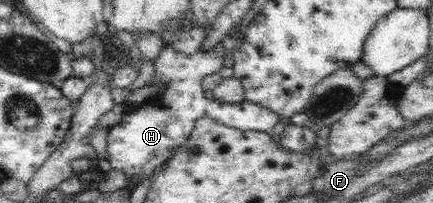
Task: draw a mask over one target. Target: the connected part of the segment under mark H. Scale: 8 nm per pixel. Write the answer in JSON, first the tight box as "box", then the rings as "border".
{"box":[106,26,281,178],"border":[[[233,26],[231,32],[225,34],[221,42],[213,46],[212,50],[197,50],[194,54],[183,54],[172,47],[163,47],[158,58],[153,60],[156,79],[167,85],[163,92],[165,101],[161,106],[140,104],[129,107],[119,122],[119,126],[109,128],[107,132],[106,149],[109,154],[109,164],[112,168],[119,168],[126,174],[126,178],[143,178],[149,176],[154,168],[162,165],[175,151],[187,146],[197,120],[201,117],[211,117],[216,124],[229,126],[235,130],[249,132],[272,132],[281,117],[269,109],[263,109],[246,101],[240,105],[221,104],[217,99],[205,97],[203,80],[205,77],[220,72],[225,68],[225,56],[233,56],[239,50],[240,42],[244,39],[245,30],[238,30]]]}

